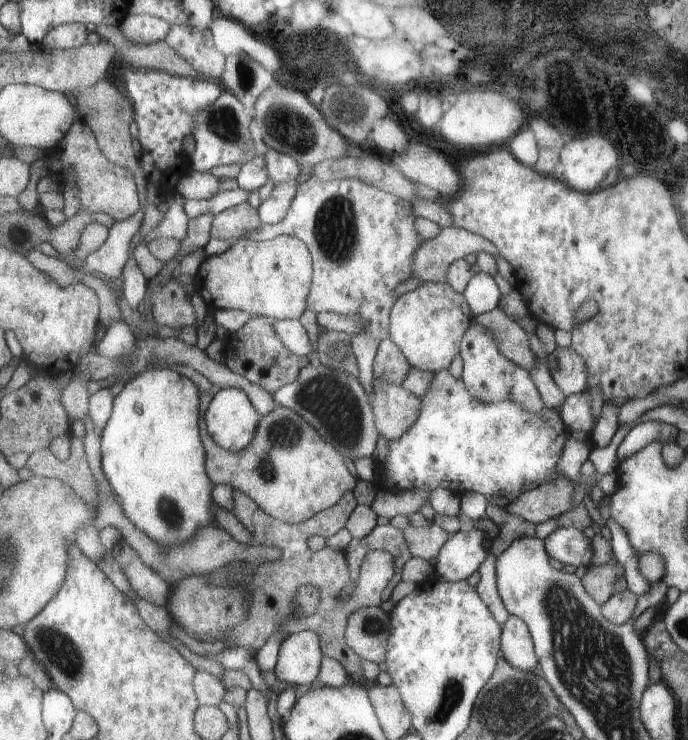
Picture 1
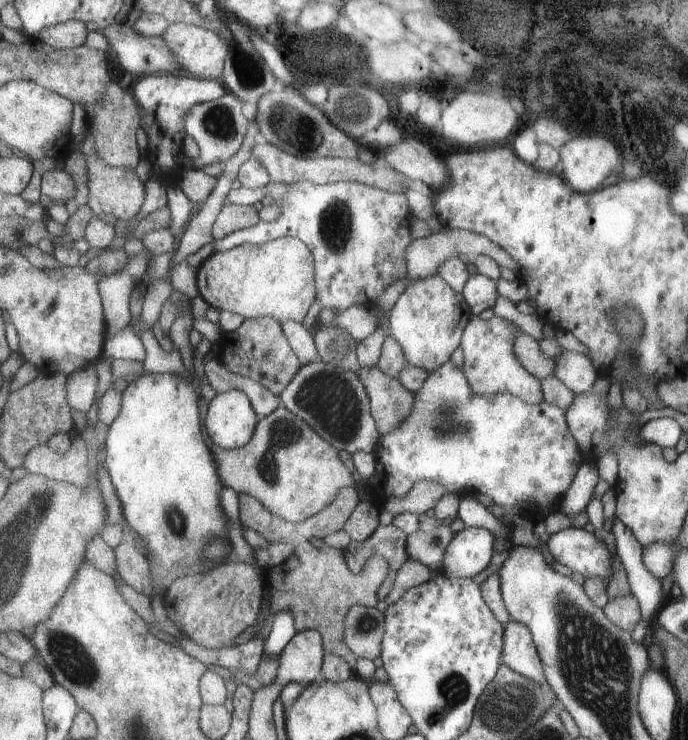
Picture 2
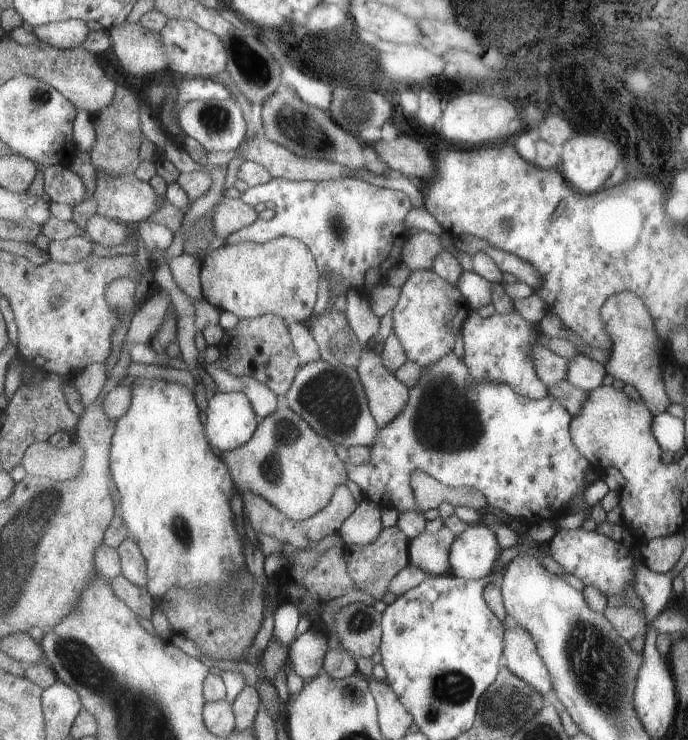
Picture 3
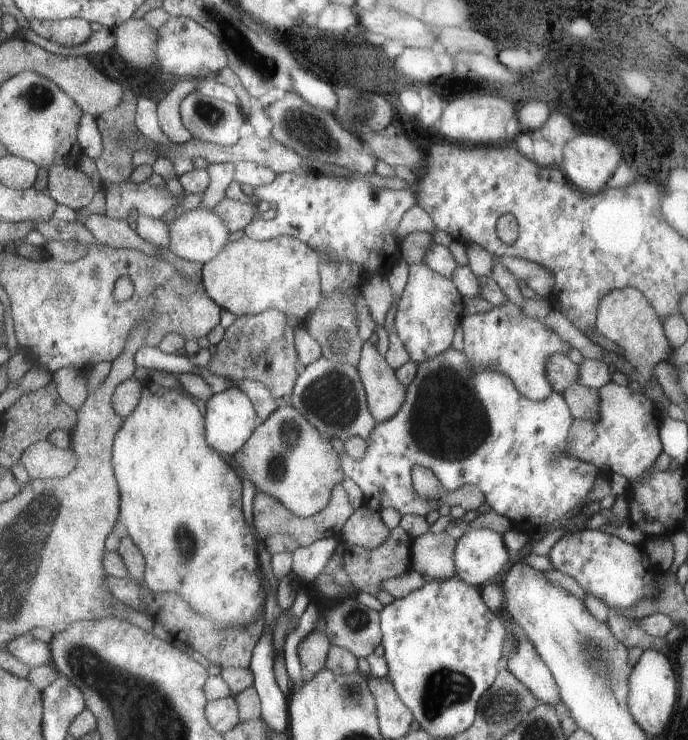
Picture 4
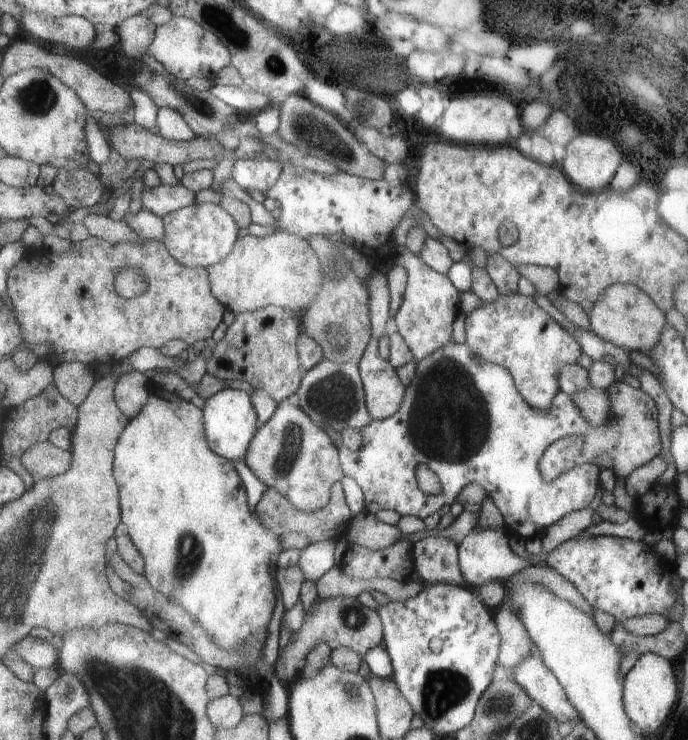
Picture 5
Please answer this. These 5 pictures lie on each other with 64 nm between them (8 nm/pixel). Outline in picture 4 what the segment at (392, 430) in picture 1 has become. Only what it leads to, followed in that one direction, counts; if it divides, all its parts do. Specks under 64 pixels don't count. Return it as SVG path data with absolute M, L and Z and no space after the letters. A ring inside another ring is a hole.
M369 340L365 344L363 358L357 368L363 376L363 384L367 388L365 394L369 396L369 406L377 424L393 420L403 410L403 404L409 398L409 388L399 380L397 370L391 368L387 358L379 352L377 340Z

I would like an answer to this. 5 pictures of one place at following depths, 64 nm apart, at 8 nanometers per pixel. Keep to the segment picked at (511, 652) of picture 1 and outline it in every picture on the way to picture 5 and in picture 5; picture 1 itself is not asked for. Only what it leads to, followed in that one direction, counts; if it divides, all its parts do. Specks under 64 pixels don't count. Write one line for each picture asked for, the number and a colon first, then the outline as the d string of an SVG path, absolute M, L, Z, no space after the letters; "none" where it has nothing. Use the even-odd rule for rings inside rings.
2: M511 620L505 632L505 652L503 662L533 682L549 682L545 674L545 664L535 644L535 636L531 628L519 620Z
3: M509 628L507 630L507 648L505 648L505 664L519 674L523 680L531 682L537 690L547 694L555 690L553 676L539 652L539 646L529 630L525 628Z
4: M529 636L519 638L515 658L505 660L505 662L507 662L507 668L513 670L513 674L523 684L527 684L529 690L541 698L543 704L551 704L557 708L559 708L559 704L565 704L555 674L551 672L551 668L547 666L547 662L539 654L535 642Z
5: M539 656L525 658L523 664L515 668L513 676L531 694L531 698L545 710L549 710L559 722L577 720L577 724L583 724L579 710L575 708L575 704L569 702L563 684L543 658Z

